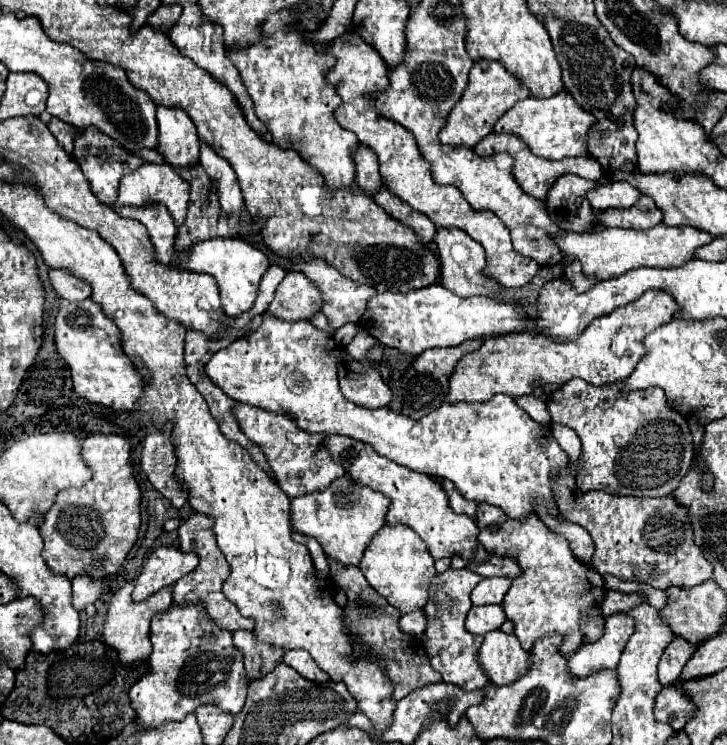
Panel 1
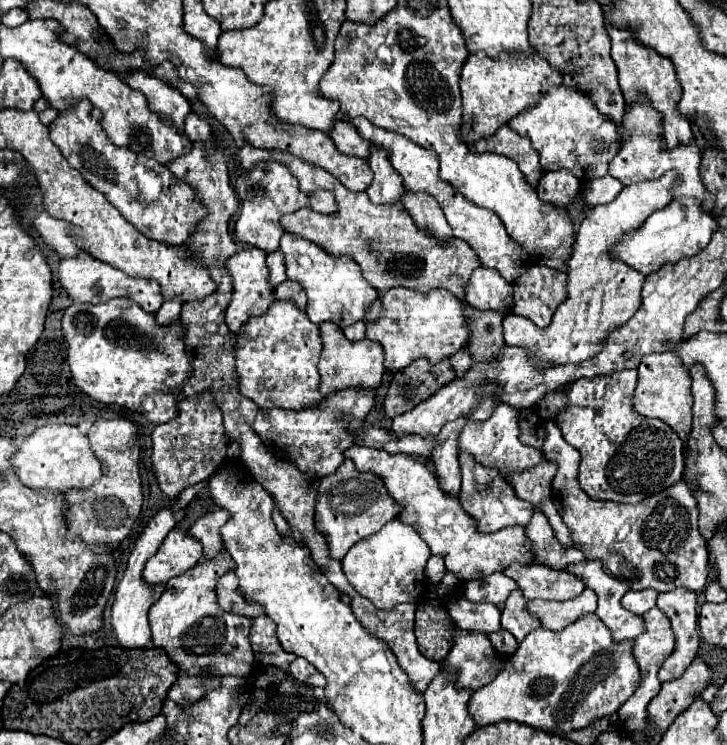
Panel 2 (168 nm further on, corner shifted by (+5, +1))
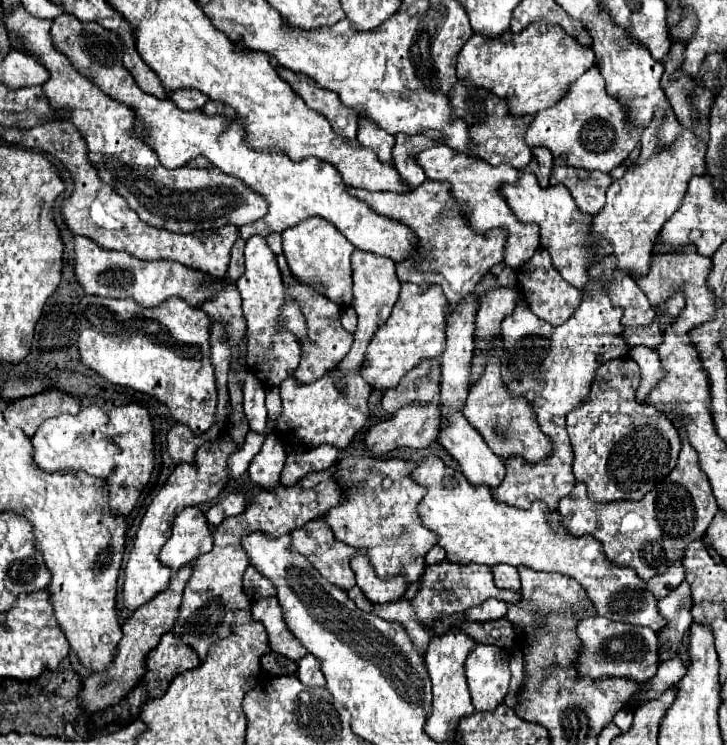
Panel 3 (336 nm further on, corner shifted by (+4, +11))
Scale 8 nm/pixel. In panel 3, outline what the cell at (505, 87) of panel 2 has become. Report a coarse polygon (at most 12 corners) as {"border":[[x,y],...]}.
{"border":[[555,23],[473,33],[457,77],[499,85],[513,115],[553,107],[593,49]]}

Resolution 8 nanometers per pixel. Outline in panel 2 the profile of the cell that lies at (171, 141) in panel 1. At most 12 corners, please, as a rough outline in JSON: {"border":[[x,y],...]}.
{"border":[[142,71],[120,77],[146,95],[150,111],[180,133],[190,103],[158,77]]}

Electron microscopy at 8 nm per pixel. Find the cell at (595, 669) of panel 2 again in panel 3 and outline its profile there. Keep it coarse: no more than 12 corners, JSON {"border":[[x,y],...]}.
{"border":[[591,617],[577,625],[579,673],[649,681],[659,665],[649,627]]}

